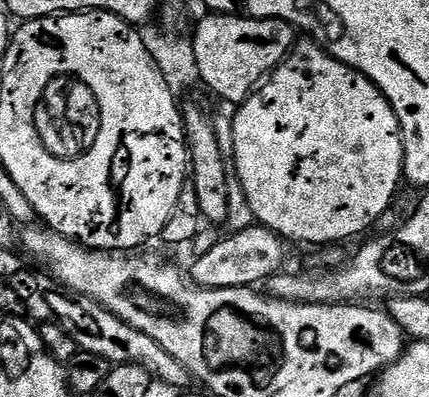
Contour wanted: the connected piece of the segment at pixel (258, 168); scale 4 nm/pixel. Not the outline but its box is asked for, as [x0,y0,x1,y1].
[232,40,404,245]

